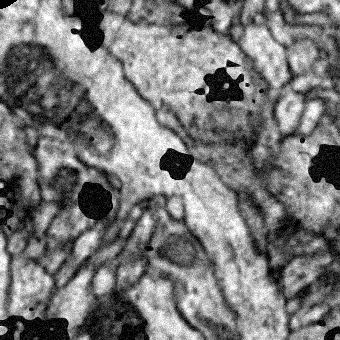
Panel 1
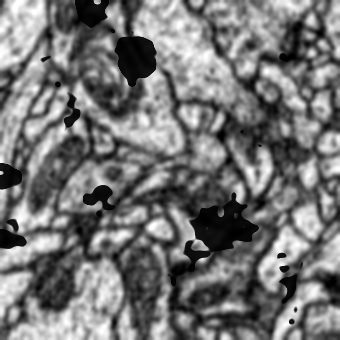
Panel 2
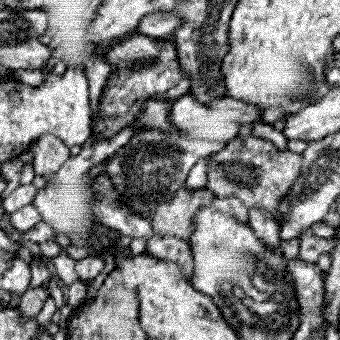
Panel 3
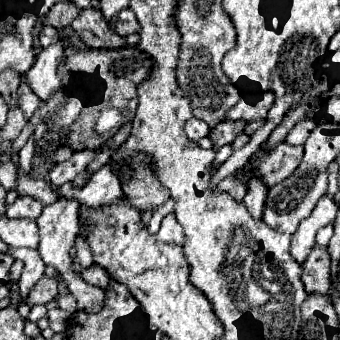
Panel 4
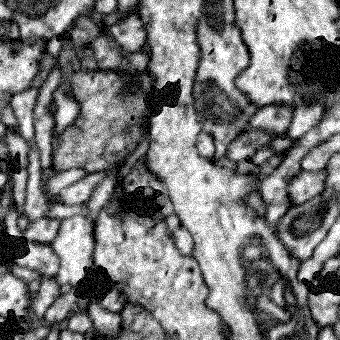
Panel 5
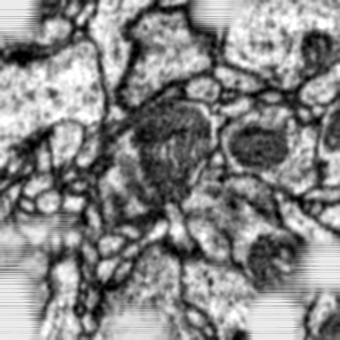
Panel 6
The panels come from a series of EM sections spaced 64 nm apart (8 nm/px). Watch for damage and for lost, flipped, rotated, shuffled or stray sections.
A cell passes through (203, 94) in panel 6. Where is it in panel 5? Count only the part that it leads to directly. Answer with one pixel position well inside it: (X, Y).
(205, 144)

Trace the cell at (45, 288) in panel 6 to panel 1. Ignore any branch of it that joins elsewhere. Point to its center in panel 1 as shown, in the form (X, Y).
(252, 3)

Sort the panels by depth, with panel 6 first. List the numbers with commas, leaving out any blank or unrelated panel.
6, 3, 2, 4, 5, 1

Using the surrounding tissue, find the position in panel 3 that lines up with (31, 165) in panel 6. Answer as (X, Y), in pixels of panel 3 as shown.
(14, 177)

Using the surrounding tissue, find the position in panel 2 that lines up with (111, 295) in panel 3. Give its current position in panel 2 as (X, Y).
(243, 60)

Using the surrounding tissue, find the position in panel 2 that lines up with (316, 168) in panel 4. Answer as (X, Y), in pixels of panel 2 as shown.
(44, 188)

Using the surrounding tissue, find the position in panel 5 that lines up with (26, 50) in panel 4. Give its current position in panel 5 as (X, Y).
(42, 70)

